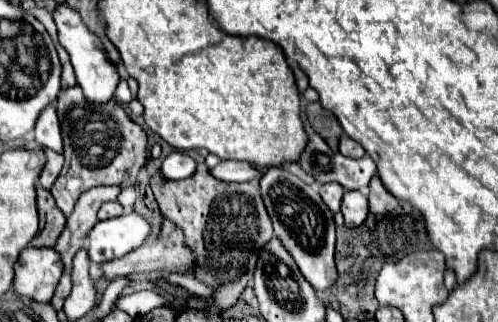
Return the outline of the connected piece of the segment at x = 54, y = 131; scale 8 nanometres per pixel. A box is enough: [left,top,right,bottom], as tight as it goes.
[35,106,63,152]

